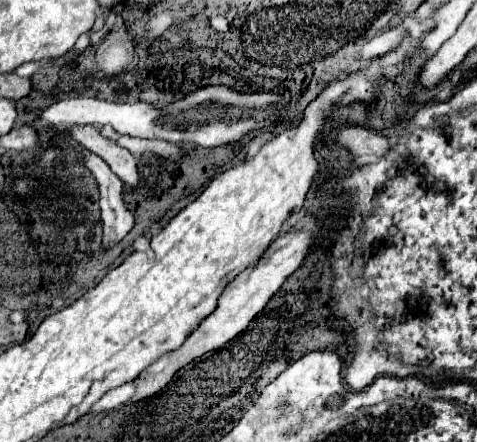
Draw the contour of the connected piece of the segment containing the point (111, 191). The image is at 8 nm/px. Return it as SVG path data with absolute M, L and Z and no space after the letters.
M84 150L82 154L84 154L84 166L92 172L92 176L100 186L100 210L102 210L102 226L104 226L102 246L112 248L132 230L134 214L126 210L122 202L124 184L110 170L110 166L96 154L90 154L90 150Z

